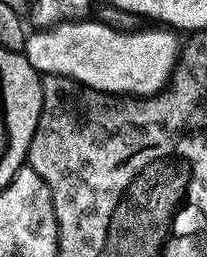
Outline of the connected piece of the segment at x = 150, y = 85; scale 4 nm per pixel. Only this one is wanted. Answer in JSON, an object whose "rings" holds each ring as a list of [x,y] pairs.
{"rings":[[[79,21],[77,23],[58,23],[55,27],[45,29],[34,29],[26,36],[26,60],[32,65],[32,69],[36,69],[42,75],[63,75],[69,79],[74,79],[77,83],[81,83],[84,87],[91,87],[97,91],[105,91],[108,95],[132,95],[135,97],[145,97],[147,95],[155,95],[162,90],[169,82],[170,74],[174,71],[174,62],[178,59],[180,50],[180,39],[173,30],[170,29],[154,29],[158,31],[146,31],[147,29],[139,29],[137,31],[117,31],[108,25],[97,21]]]}

